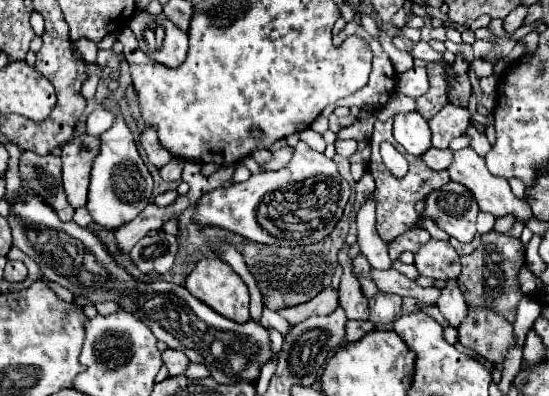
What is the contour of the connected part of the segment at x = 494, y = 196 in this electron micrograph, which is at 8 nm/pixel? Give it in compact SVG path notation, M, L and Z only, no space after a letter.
M462 148L462 150L456 150L454 152L454 164L448 168L450 172L450 178L454 182L460 182L464 184L476 198L478 206L482 212L490 212L494 214L496 218L502 218L502 216L514 216L516 222L522 222L526 224L530 218L532 218L532 210L530 210L530 204L526 204L524 200L516 198L508 186L508 180L502 180L502 178L494 178L488 170L486 170L486 164L484 164L484 158L480 158L474 150L470 148Z

